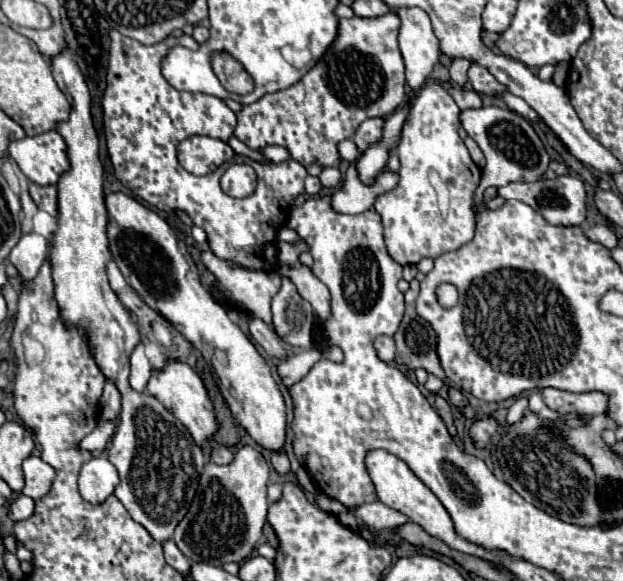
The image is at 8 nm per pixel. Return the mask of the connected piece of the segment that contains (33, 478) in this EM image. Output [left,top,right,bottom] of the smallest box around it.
[21,455,55,499]

